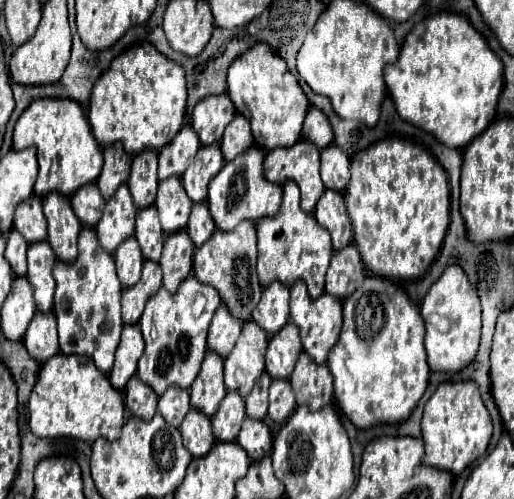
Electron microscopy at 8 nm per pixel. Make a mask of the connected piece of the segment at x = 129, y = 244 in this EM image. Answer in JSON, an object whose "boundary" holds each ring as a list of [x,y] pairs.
{"boundary":[[[134,237],[126,239],[114,251],[114,261],[116,261],[116,269],[118,269],[118,277],[122,281],[122,287],[136,285],[140,279],[140,269],[142,269],[144,257],[142,257],[138,241]]]}

